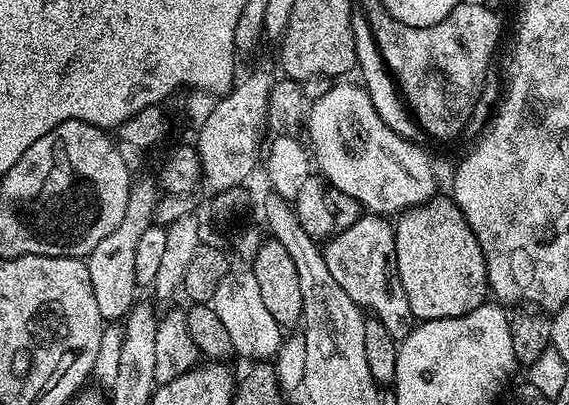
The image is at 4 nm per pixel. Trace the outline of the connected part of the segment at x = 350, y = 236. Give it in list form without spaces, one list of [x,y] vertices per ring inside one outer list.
[[[362,215],[347,231],[343,231],[338,237],[330,237],[324,242],[323,254],[327,268],[335,277],[339,287],[363,310],[370,314],[373,312],[390,338],[401,339],[408,332],[409,322],[407,323],[404,312],[401,314],[393,310],[393,297],[389,294],[389,289],[385,286],[376,263],[373,262],[373,257],[377,261],[387,261],[387,263],[393,261],[396,249],[394,230],[394,226],[380,216]]]

